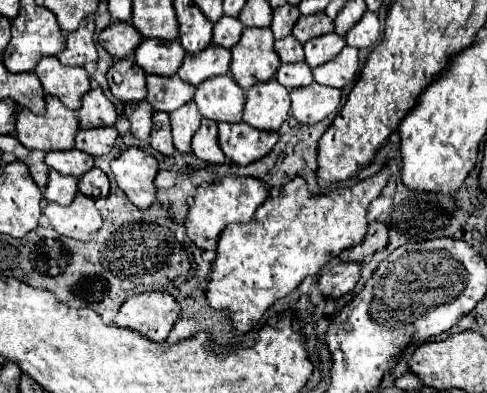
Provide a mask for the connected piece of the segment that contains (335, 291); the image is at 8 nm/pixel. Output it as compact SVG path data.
M337 263L319 273L319 293L327 299L341 299L345 293L353 291L361 277L357 263Z

